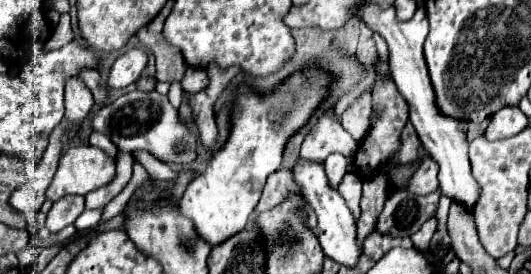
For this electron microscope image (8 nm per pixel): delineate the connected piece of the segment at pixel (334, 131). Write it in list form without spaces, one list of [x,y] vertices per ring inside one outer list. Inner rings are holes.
[[[320,117],[304,137],[300,155],[304,155],[306,159],[324,161],[334,151],[348,157],[352,155],[352,151],[356,151],[356,141],[342,129],[340,123],[334,125],[330,119]]]

